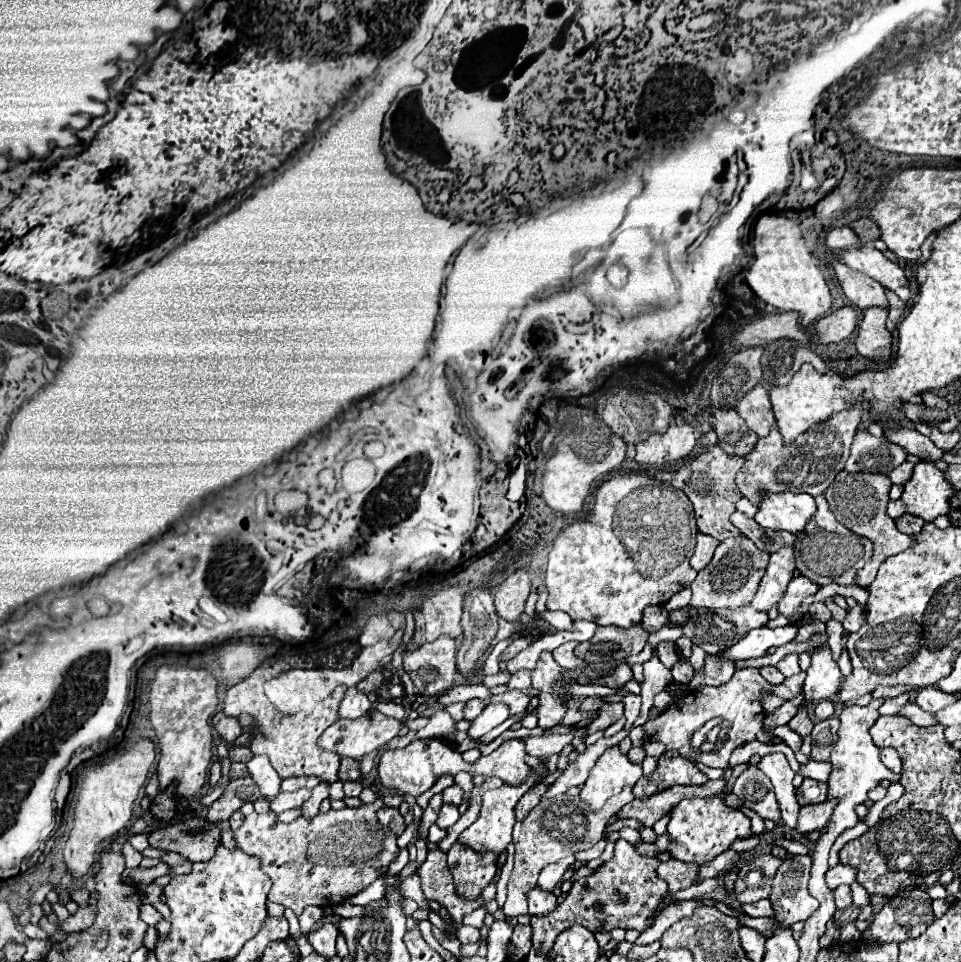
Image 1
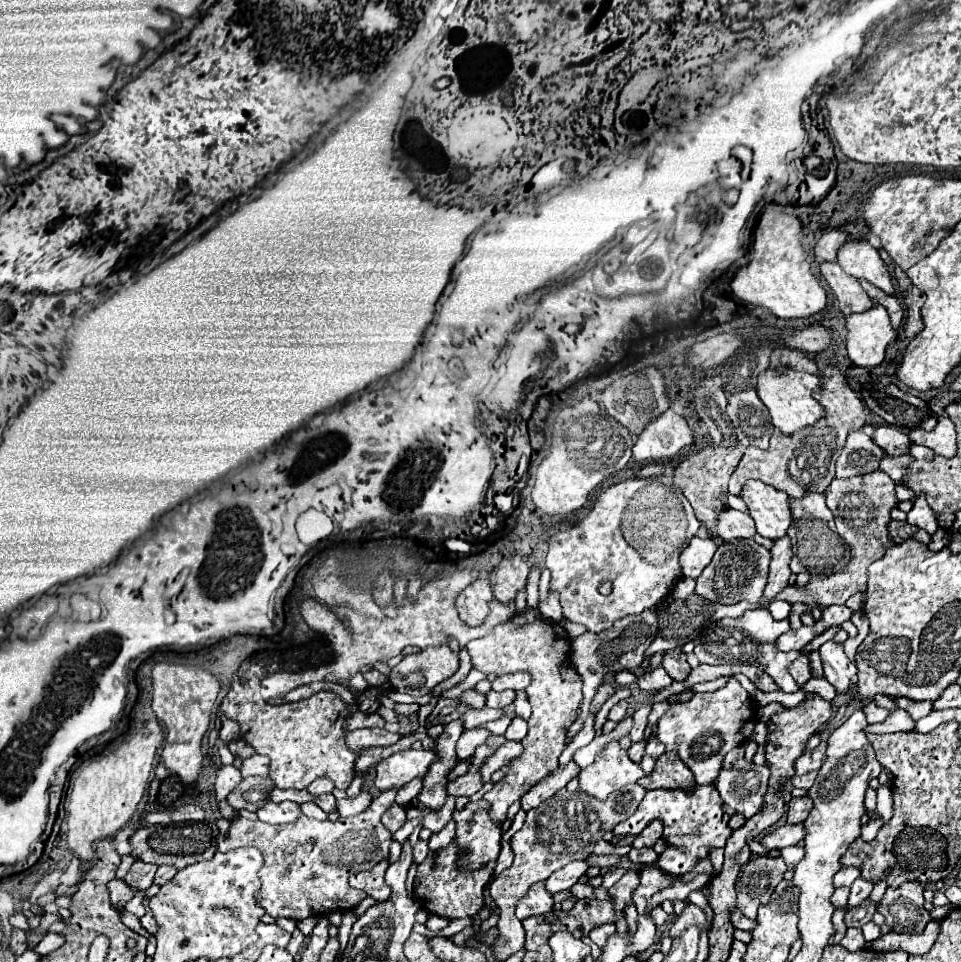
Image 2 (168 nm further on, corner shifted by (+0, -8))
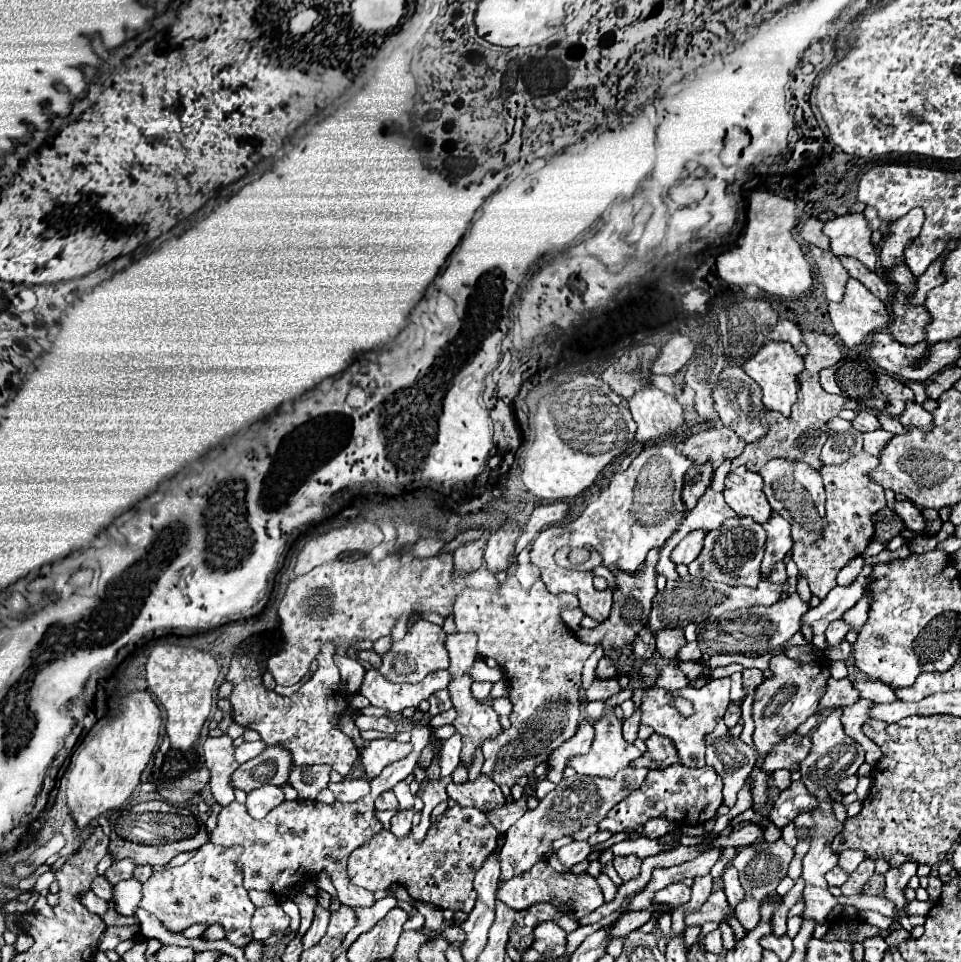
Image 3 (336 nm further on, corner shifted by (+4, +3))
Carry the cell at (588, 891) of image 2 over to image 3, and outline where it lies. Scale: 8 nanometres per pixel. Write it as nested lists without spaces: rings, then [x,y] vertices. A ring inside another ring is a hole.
[[[540,861],[530,871],[522,873],[518,877],[512,877],[510,881],[498,885],[498,899],[502,899],[512,909],[526,909],[526,907],[540,903],[540,901],[546,901],[552,905],[572,903],[576,909],[576,915],[574,915],[576,921],[582,919],[584,915],[592,913],[594,909],[598,909],[604,903],[602,891],[592,875],[588,875],[587,872],[580,873],[580,875],[574,875],[572,872],[558,873],[546,861]]]

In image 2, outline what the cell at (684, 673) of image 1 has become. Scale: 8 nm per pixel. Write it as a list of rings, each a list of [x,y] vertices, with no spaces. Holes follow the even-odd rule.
[[[674,648],[674,650],[666,652],[664,658],[662,658],[662,668],[676,682],[686,680],[688,674],[690,674],[690,664],[686,662],[686,654],[682,652],[682,648]]]

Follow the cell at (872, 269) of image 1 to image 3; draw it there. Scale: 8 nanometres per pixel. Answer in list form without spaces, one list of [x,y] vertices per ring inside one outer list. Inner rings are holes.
[[[848,213],[826,221],[824,233],[830,237],[830,249],[836,257],[854,257],[870,271],[876,271],[878,255],[870,241],[870,227],[862,213]]]

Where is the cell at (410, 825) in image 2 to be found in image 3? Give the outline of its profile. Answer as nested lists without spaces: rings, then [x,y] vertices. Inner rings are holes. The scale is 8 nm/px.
[[[406,781],[398,783],[392,791],[396,793],[396,799],[398,799],[398,803],[400,803],[400,809],[410,809],[410,807],[414,807],[414,797],[412,797]]]

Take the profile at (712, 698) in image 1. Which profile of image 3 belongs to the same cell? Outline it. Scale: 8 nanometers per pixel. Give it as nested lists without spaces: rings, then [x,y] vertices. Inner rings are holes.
[[[730,677],[724,679],[712,679],[708,681],[704,687],[684,687],[678,691],[664,691],[664,689],[648,689],[644,699],[642,699],[642,723],[650,725],[654,729],[654,733],[668,737],[676,749],[678,749],[678,757],[682,761],[682,765],[686,767],[704,767],[704,753],[706,753],[706,735],[718,725],[718,721],[724,717],[728,705],[730,705]],[[674,697],[684,697],[688,701],[692,701],[694,705],[694,713],[692,717],[684,717],[680,715],[680,711],[676,707],[670,705],[670,701]]]

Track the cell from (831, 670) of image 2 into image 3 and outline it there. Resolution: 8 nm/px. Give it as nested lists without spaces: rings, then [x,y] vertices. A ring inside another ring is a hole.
[[[842,619],[830,623],[828,629],[826,629],[826,645],[828,645],[830,649],[832,649],[832,647],[838,647],[848,631],[850,631],[850,627],[848,627]]]

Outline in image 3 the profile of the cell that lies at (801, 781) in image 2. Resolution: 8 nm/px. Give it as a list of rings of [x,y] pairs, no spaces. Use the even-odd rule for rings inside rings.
[[[778,769],[778,771],[774,771],[774,775],[772,775],[772,779],[774,779],[774,785],[782,791],[782,789],[786,789],[790,783],[792,783],[792,777],[790,777],[792,773],[788,771],[788,769]]]

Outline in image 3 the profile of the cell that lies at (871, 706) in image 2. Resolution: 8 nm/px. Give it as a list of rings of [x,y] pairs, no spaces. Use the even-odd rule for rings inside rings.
[[[830,677],[828,679],[828,691],[824,693],[824,697],[820,701],[820,709],[824,709],[824,707],[828,707],[828,709],[848,707],[856,701],[858,701],[858,691],[852,687],[852,681],[848,677],[846,679]]]

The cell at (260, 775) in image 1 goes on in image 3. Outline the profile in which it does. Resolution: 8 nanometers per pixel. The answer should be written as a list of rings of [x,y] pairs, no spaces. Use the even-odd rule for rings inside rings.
[[[254,741],[254,743],[242,743],[240,747],[236,747],[236,761],[238,763],[244,763],[248,759],[254,759],[258,757],[262,751],[266,749],[266,745],[262,741]]]

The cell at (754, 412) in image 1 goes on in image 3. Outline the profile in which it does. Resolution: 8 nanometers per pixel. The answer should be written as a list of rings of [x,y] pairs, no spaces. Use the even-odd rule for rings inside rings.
[[[726,367],[720,373],[718,385],[716,385],[712,397],[714,397],[722,423],[728,429],[732,429],[734,433],[738,433],[740,439],[744,439],[746,443],[754,443],[764,437],[764,433],[768,429],[768,421],[766,421],[766,409],[762,405],[762,391],[756,385],[756,381],[744,373],[742,367]]]

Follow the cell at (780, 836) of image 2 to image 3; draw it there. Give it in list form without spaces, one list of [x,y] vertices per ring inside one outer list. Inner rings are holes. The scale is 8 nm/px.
[[[748,823],[748,825],[744,825],[742,829],[730,833],[728,837],[724,837],[724,835],[716,837],[716,839],[714,839],[714,847],[720,849],[720,847],[732,845],[732,847],[736,847],[736,849],[742,849],[742,847],[748,847],[750,843],[754,843],[756,839],[760,839],[762,835],[764,835],[764,827],[762,827],[762,825],[758,825],[758,823]]]

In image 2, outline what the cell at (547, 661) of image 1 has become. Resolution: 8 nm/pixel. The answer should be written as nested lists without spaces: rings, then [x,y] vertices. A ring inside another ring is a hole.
[[[526,608],[524,612],[516,612],[510,620],[494,626],[494,630],[490,634],[486,634],[478,640],[470,640],[466,644],[466,648],[472,658],[472,668],[476,668],[485,675],[493,673],[496,676],[502,676],[515,672],[528,672],[532,676],[530,684],[526,686],[528,702],[532,706],[532,716],[528,718],[528,734],[522,738],[524,750],[518,758],[506,762],[510,766],[508,774],[500,782],[494,782],[494,788],[484,794],[484,798],[492,804],[490,818],[492,820],[498,818],[500,822],[504,822],[508,806],[512,802],[520,800],[520,796],[524,796],[534,784],[538,784],[538,780],[542,780],[542,776],[548,776],[554,768],[558,768],[558,758],[568,744],[566,732],[568,732],[570,724],[578,718],[578,710],[580,710],[580,702],[582,702],[582,682],[578,682],[578,680],[568,682],[560,676],[560,668],[570,662],[570,636],[566,634],[566,630],[562,628],[560,622],[544,618],[536,608]]]

